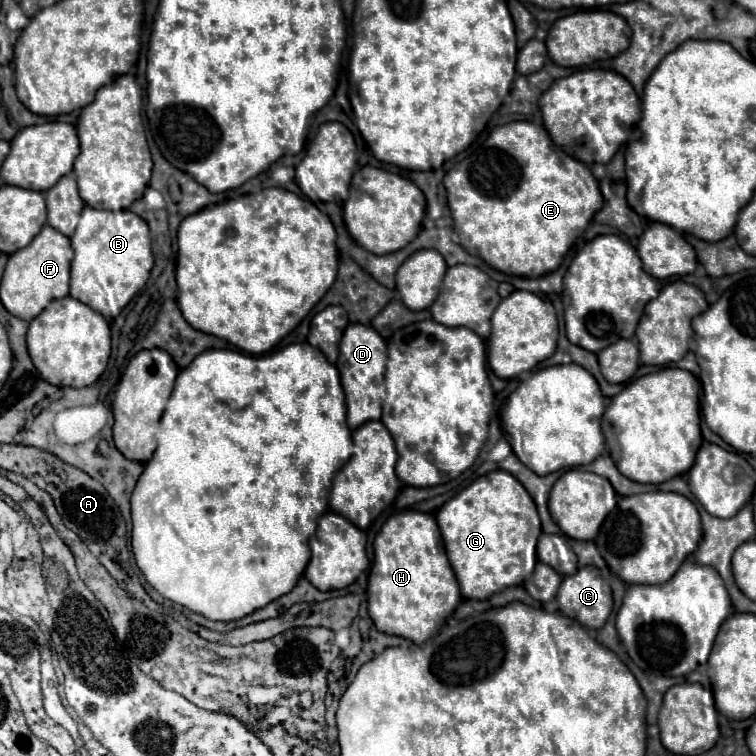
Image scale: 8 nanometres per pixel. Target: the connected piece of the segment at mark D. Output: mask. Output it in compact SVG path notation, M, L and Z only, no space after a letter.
M350 324L340 342L340 356L336 368L346 394L346 422L354 430L364 422L382 422L382 402L386 398L386 362L388 343L372 326Z

